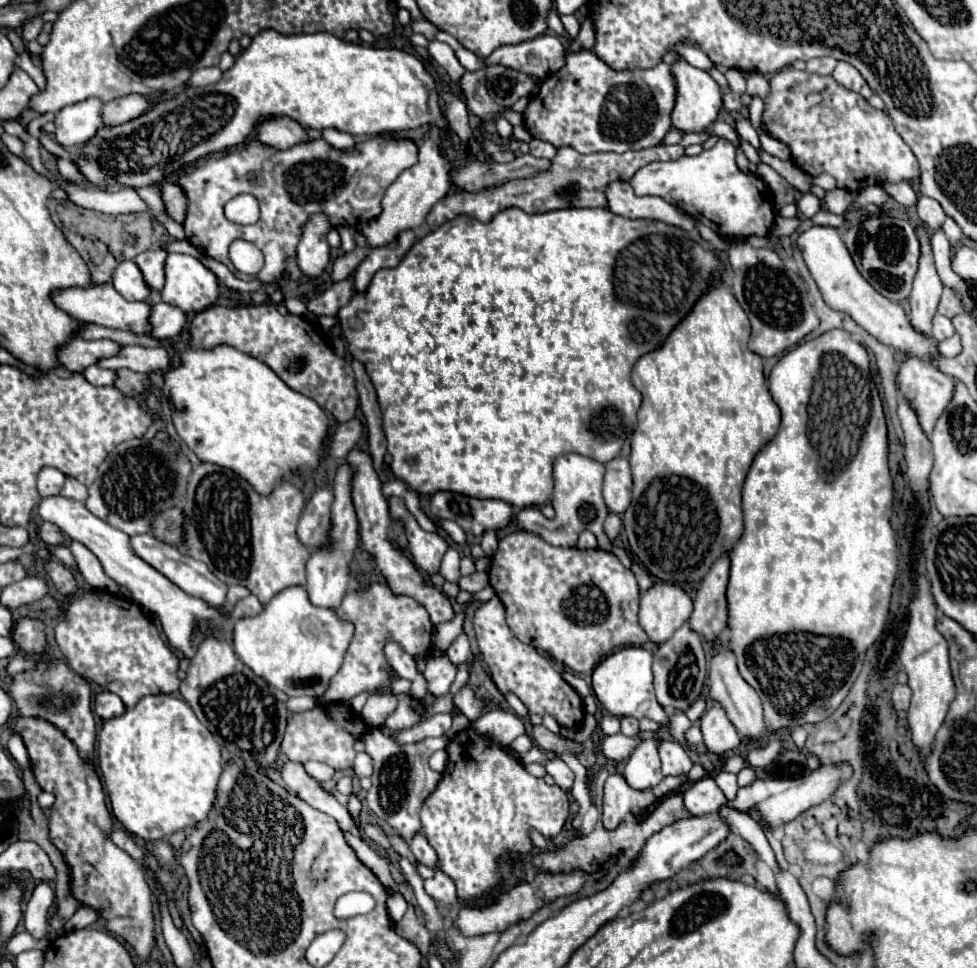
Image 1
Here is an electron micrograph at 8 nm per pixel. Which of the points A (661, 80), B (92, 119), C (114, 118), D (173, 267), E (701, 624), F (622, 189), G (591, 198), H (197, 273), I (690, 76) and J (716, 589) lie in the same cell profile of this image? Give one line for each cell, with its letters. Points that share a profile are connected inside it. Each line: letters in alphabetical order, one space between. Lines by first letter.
A
B
C
D H
E J
F
G
I

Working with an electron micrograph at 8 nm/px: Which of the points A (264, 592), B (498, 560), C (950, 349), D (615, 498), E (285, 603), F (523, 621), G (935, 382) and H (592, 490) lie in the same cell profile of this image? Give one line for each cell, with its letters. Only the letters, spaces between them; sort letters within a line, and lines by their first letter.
A
B F
C
D
E
G
H

